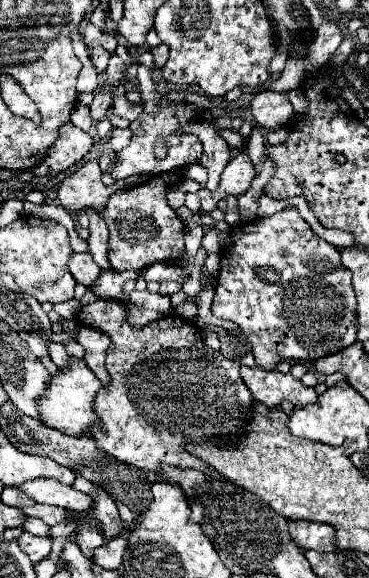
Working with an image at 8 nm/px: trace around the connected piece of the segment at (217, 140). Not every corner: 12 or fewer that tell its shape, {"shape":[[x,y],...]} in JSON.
{"shape":[[209,121],[187,125],[201,139],[199,165],[209,171],[205,187],[215,191],[231,159],[227,141]]}

